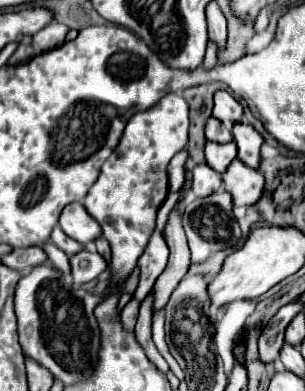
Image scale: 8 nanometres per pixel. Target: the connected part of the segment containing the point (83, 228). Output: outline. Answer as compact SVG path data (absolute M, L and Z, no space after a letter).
M80 203L66 205L60 215L58 225L64 229L64 233L68 237L76 239L78 243L90 243L90 241L96 241L98 237L102 237L100 225L90 217L90 213Z

